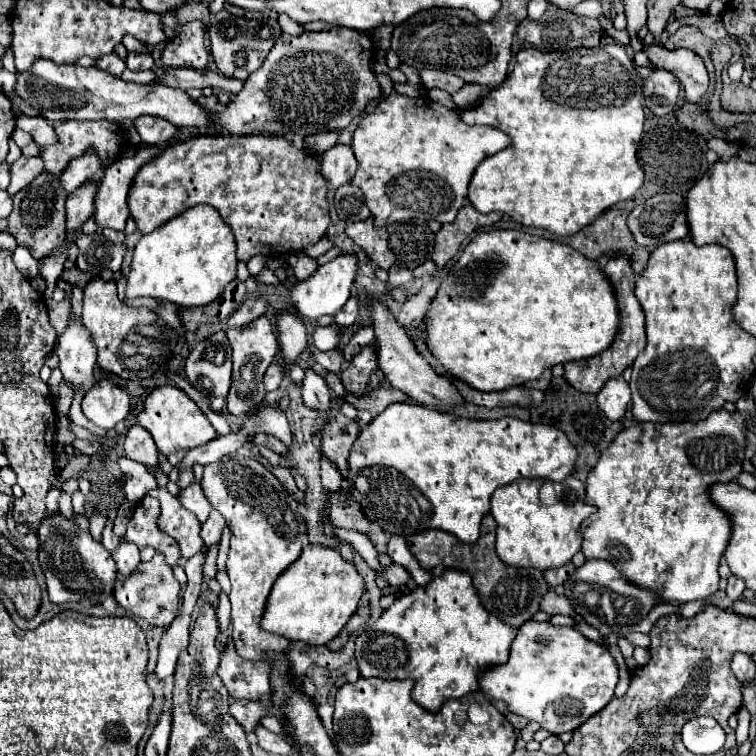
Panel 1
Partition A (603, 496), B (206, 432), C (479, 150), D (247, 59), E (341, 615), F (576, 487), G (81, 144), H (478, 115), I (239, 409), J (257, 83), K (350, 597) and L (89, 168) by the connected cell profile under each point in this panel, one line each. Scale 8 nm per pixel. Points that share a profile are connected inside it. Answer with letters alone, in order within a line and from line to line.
A
B
C
D
E K
F
G
H
I
J
L

